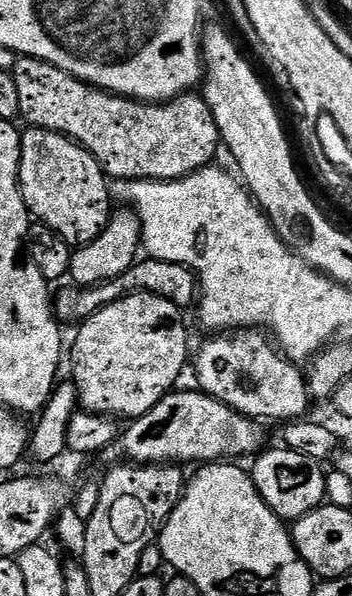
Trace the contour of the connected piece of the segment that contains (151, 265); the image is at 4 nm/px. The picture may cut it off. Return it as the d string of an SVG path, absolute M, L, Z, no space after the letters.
M151 258L137 259L135 264L126 270L116 280L105 284L97 284L94 288L82 288L79 286L67 286L54 296L54 311L61 321L76 320L83 322L89 320L98 310L102 310L107 304L115 300L121 300L124 296L130 296L133 292L153 292L155 296L162 296L167 300L173 300L182 310L195 305L198 300L198 277L192 269L178 262L166 262Z

